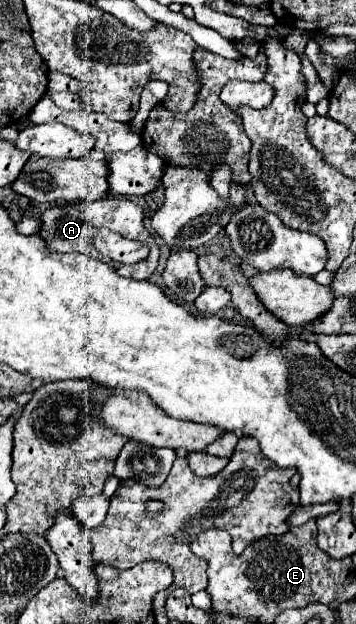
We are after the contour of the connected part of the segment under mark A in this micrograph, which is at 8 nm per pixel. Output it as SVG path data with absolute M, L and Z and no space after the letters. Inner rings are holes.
M101 199L101 201L65 203L61 207L53 207L53 209L43 213L41 229L39 229L37 235L45 241L45 245L51 251L57 251L57 253L79 251L79 253L101 259L99 251L93 245L93 237L101 227L105 227L109 231L115 231L115 233L123 235L125 239L135 239L135 241L149 247L149 257L143 259L141 263L133 265L133 279L149 279L149 275L155 271L157 261L159 261L159 247L157 247L153 235L143 227L143 209L139 205L135 205L133 201L127 201L127 199ZM53 213L57 213L57 215L53 217Z

